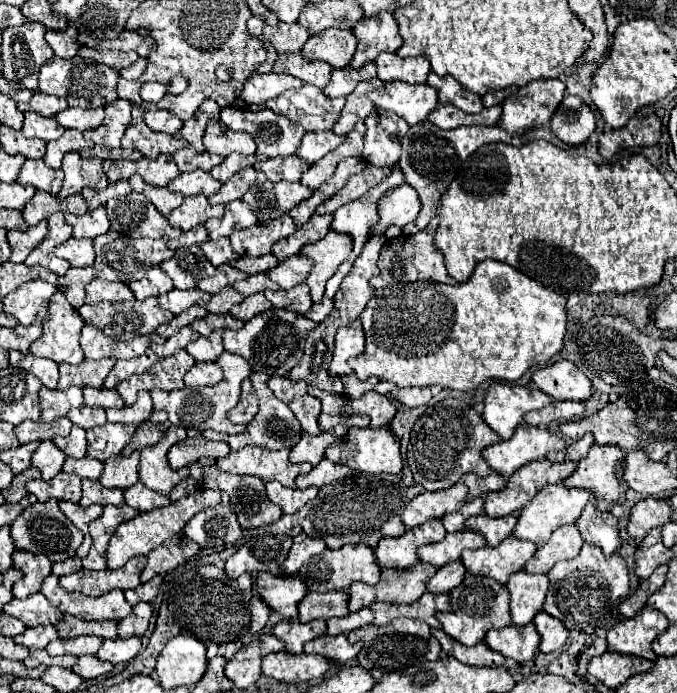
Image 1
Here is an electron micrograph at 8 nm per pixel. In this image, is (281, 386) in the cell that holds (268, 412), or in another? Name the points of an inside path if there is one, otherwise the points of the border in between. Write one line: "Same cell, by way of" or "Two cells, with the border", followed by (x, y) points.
Two cells, with the border (269, 377), (267, 385), (270, 387), (270, 390), (274, 393), (274, 396), (277, 396), (277, 399), (280, 399), (292, 409), (303, 432)

